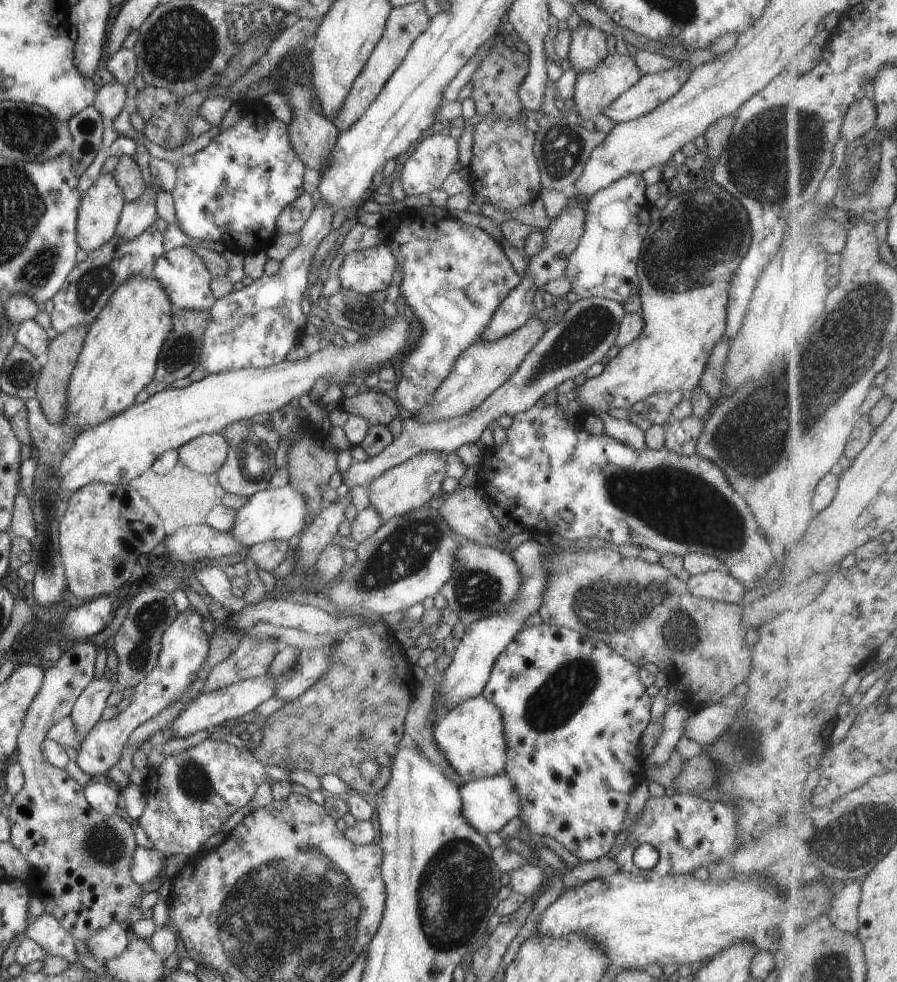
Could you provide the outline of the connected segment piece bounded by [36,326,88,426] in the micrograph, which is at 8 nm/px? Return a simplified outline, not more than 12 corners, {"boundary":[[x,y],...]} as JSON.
{"boundary":[[88,327],[48,342],[36,384],[45,420],[62,426],[66,386]]}

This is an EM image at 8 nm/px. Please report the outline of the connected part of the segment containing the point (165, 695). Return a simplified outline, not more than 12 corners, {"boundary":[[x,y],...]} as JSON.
{"boundary":[[188,606],[160,638],[155,666],[127,708],[97,721],[76,764],[94,779],[117,765],[129,733],[193,682],[208,651]]}

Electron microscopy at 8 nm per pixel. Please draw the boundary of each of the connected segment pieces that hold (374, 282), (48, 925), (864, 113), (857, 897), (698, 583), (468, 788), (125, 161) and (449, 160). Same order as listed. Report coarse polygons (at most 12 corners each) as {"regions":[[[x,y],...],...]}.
{"regions":[[[380,244],[347,253],[341,288],[364,295],[387,289],[394,254]],[[41,913],[24,930],[44,954],[76,961],[76,948],[59,921]],[[863,96],[843,118],[840,138],[851,144],[877,126],[876,103]],[[862,884],[834,896],[826,914],[840,931],[857,934]],[[727,570],[690,575],[700,599],[737,604],[745,590]],[[501,773],[458,785],[460,813],[480,834],[520,811]],[[131,155],[120,156],[111,174],[125,203],[146,186]],[[436,128],[401,168],[405,195],[439,189],[457,162],[457,140]]]}

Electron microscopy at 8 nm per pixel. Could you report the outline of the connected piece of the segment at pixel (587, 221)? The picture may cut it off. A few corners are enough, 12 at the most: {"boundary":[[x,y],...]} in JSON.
{"boundary":[[641,173],[597,189],[563,276],[623,304],[651,205]]}

